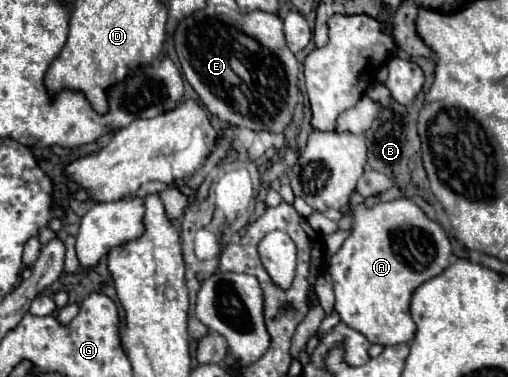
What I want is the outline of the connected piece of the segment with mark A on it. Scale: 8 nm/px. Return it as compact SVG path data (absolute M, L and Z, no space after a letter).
M397 198L391 202L375 204L373 208L361 204L353 212L353 234L343 242L341 250L327 260L327 270L333 278L335 310L349 328L361 332L371 344L407 344L415 338L417 330L409 314L411 294L423 282L439 276L439 272L443 272L449 266L449 258L451 248L447 234L435 220L427 218L427 214L413 200Z

